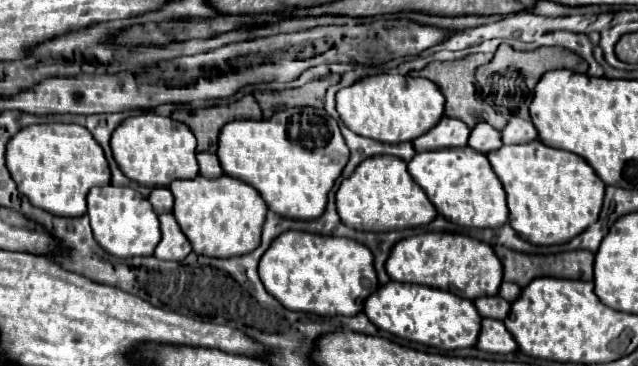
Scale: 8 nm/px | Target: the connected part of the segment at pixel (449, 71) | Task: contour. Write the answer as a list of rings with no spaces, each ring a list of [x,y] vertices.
[[[477,53],[477,55],[467,55],[467,57],[459,59],[459,61],[445,61],[445,63],[433,61],[433,63],[429,63],[425,69],[413,71],[411,75],[413,75],[413,77],[431,79],[435,85],[439,85],[441,93],[443,93],[445,99],[447,99],[445,115],[457,117],[457,119],[462,120],[470,129],[472,129],[476,123],[485,121],[501,131],[507,124],[507,120],[483,99],[476,87],[475,71],[479,65],[487,63],[489,59],[491,59],[491,55]]]

